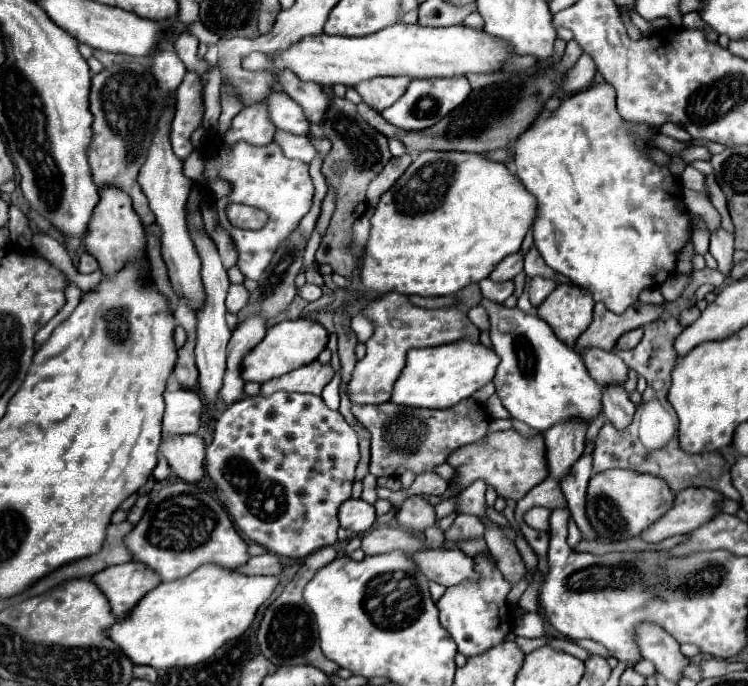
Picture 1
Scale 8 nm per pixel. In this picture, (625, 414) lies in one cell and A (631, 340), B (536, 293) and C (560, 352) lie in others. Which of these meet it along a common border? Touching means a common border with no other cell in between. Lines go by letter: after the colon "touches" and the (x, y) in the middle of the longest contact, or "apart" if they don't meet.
A: apart
B: apart
C: touches (601, 400)

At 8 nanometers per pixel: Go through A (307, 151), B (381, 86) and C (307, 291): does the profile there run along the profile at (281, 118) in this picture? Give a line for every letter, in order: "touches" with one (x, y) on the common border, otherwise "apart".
A: touches (292, 133)
B: apart
C: apart

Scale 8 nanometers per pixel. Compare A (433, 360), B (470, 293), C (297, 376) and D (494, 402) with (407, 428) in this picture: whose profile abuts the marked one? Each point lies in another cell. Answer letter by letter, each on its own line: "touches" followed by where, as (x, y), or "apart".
A: touches (429, 408)
B: touches (370, 404)
C: apart
D: touches (487, 412)

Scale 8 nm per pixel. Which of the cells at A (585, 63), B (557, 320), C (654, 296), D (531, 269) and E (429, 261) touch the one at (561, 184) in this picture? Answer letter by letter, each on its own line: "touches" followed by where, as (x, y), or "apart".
A: touches (584, 89)
B: touches (584, 290)
C: touches (644, 289)
D: touches (543, 259)
E: touches (531, 193)

